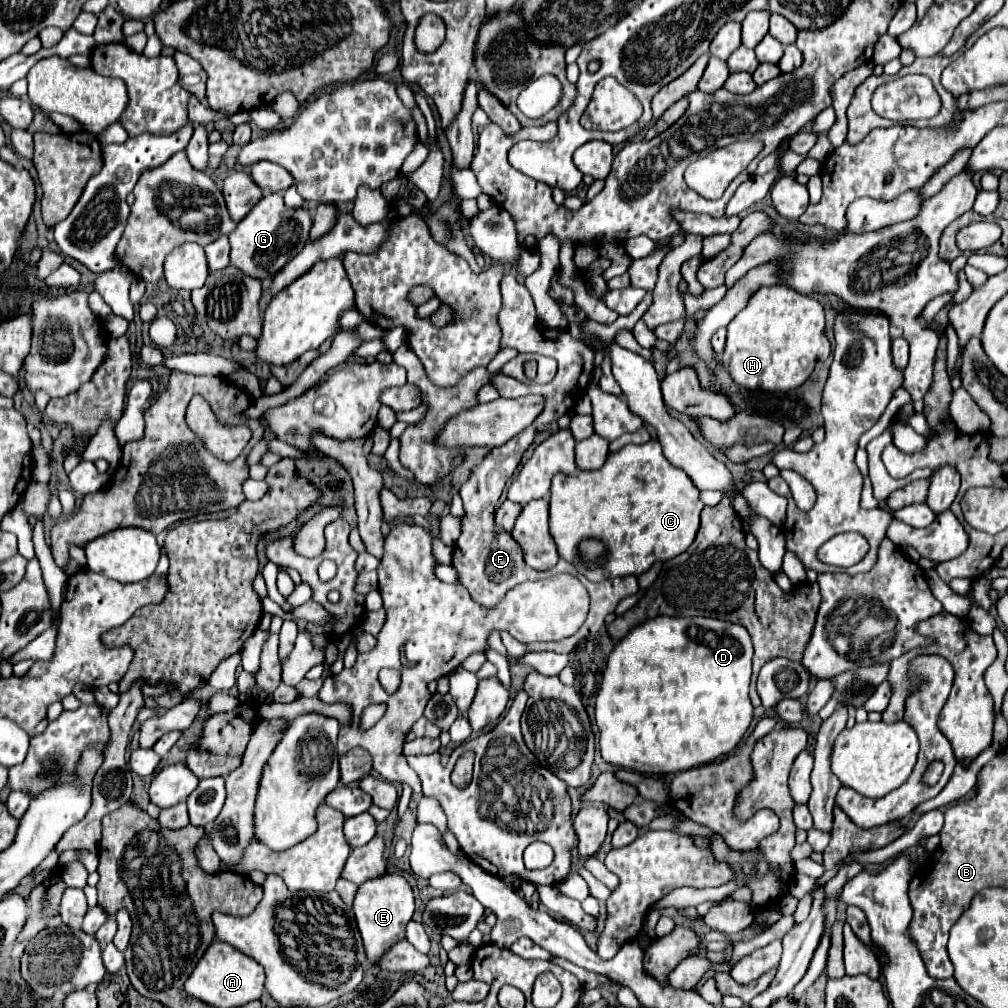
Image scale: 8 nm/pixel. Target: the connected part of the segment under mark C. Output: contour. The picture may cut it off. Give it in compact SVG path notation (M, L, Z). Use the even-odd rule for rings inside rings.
M651 439L643 445L625 445L611 453L601 469L579 475L555 475L551 485L550 533L559 557L573 563L589 581L641 575L657 561L683 553L695 539L703 503L689 475L665 461L661 445ZM581 541L601 541L605 555L591 561L581 555Z

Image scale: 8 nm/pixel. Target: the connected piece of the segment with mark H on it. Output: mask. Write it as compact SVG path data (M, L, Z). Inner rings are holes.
M787 285L761 287L743 311L727 325L723 365L735 383L747 389L789 391L801 387L817 361L831 353L825 337L825 315L817 299L801 295Z

